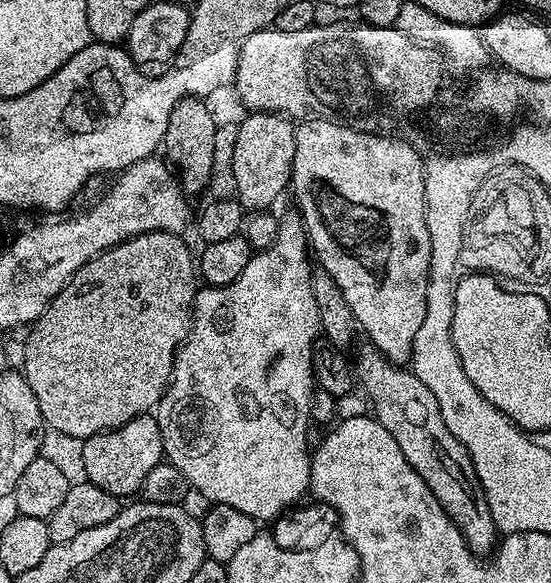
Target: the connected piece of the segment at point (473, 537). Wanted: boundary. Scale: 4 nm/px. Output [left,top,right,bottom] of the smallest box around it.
[353,344,497,555]

